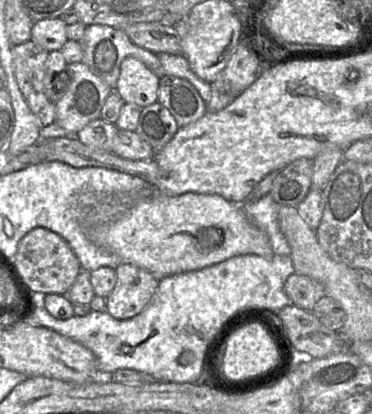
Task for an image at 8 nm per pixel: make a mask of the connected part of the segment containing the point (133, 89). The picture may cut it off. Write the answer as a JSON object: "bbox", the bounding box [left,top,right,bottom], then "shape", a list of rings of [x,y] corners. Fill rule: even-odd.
{"bbox":[114,57,159,108],"shape":[[[126,57],[120,65],[120,74],[114,91],[118,93],[124,103],[133,103],[140,108],[151,105],[158,100],[159,78],[140,60]]]}

